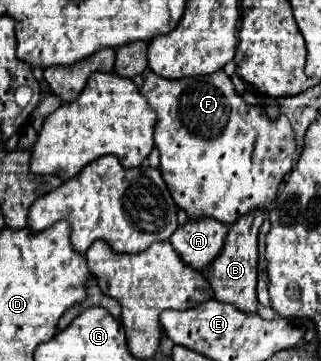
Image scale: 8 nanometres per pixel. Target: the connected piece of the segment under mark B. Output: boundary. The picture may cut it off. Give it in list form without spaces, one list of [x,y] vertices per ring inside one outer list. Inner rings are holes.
[[[255,209],[247,215],[241,215],[231,227],[225,237],[225,245],[217,259],[203,271],[207,281],[213,287],[215,299],[235,305],[241,311],[257,311],[257,235],[267,217],[265,209]]]

